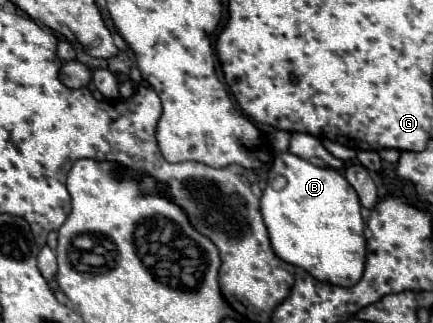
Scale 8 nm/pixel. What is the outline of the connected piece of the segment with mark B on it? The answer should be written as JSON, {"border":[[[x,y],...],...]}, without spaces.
{"border":[[[281,153],[271,161],[268,185],[272,187],[263,191],[261,215],[267,225],[275,255],[289,265],[305,269],[319,281],[327,281],[341,287],[353,287],[361,279],[365,267],[365,222],[361,217],[359,197],[355,189],[351,189],[343,173],[331,167],[315,167],[313,163],[293,153]]]}

